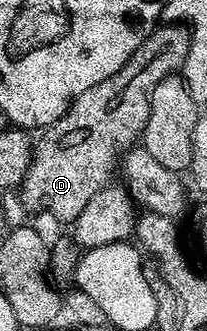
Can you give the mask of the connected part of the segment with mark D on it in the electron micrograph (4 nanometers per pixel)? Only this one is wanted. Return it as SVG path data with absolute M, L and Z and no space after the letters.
M156 25L151 35L141 44L141 48L137 48L137 52L133 52L133 56L129 56L126 64L113 72L109 80L93 84L89 92L81 92L81 96L74 98L69 109L34 139L31 163L23 177L22 186L17 190L24 208L44 210L59 222L74 223L75 218L81 216L81 208L85 208L85 204L89 204L89 200L93 200L93 196L97 196L97 192L101 192L112 181L111 173L114 170L116 173L121 156L142 139L143 129L149 120L153 88L171 74L182 71L190 47L191 32L186 25Z

